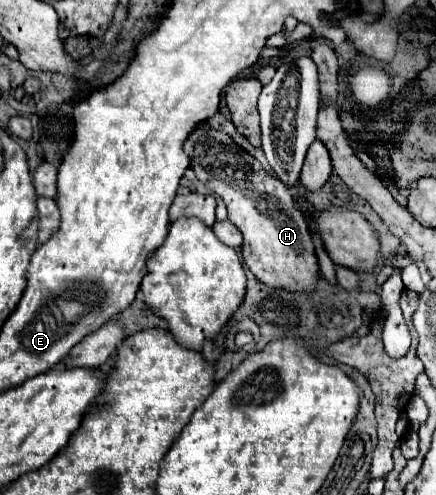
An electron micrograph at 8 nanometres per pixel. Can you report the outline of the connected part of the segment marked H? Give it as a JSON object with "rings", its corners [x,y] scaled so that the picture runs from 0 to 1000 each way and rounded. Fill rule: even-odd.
{"rings":[[[477,248],[450,253],[422,285],[422,309],[436,317],[436,337],[454,366],[514,402],[523,442],[555,467],[555,519],[569,543],[601,572],[615,572],[615,580],[716,588],[729,556],[729,527],[706,455],[679,418],[665,378],[615,354],[601,329],[560,305],[523,269],[486,261]]]}

